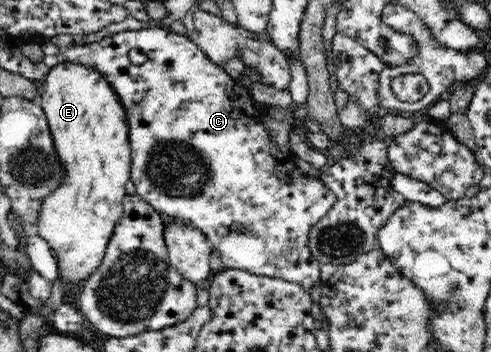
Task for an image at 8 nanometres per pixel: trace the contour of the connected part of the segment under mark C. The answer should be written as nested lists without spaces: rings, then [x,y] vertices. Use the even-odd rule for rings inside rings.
[[[150,27],[140,30],[124,30],[116,32],[103,40],[92,44],[81,44],[72,46],[62,51],[62,59],[80,64],[89,70],[96,70],[101,77],[108,80],[110,86],[119,98],[121,106],[125,109],[128,118],[128,138],[131,148],[131,181],[136,185],[136,194],[142,200],[154,207],[154,210],[162,211],[168,216],[180,218],[188,222],[192,227],[204,233],[213,252],[218,252],[222,264],[228,269],[247,270],[249,273],[264,275],[270,278],[282,278],[288,282],[300,285],[306,291],[311,292],[311,287],[320,281],[319,262],[312,256],[308,246],[311,228],[332,208],[336,202],[336,195],[324,187],[319,178],[305,175],[294,163],[294,155],[291,152],[282,152],[269,137],[268,131],[262,125],[265,113],[260,111],[258,103],[251,95],[250,90],[244,88],[244,84],[238,84],[238,80],[232,80],[222,68],[206,57],[206,54],[192,41],[188,35],[180,35],[173,30],[162,27]],[[132,49],[143,52],[148,60],[140,66],[132,64],[129,59],[129,52]]]

